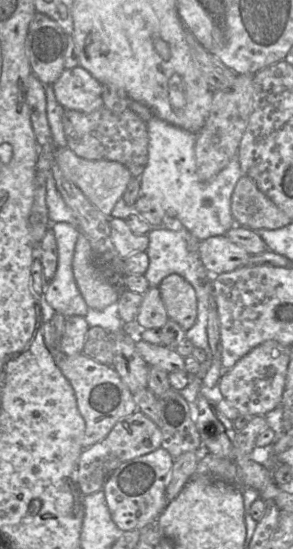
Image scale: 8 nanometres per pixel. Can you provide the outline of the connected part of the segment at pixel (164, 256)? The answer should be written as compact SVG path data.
M131 99L128 108L145 121L149 138L147 164L139 177L140 195L159 203L165 213L165 218L176 218L185 227L181 230L170 230L164 226L151 228L148 232L146 250L149 265L144 276L150 287L158 287L166 276L176 273L185 278L195 290L197 317L194 325L186 331L185 337L195 347L204 350L206 359L201 364L200 371L196 375L189 375L188 385L179 391L189 404L195 404L200 394L202 379L209 370L212 361L207 337L212 276L200 259L197 244L199 241L212 236L225 235L229 229L236 225L231 214L231 196L236 183L242 176L238 153L212 180L203 182L196 173L194 149L197 134L160 119L143 103Z

